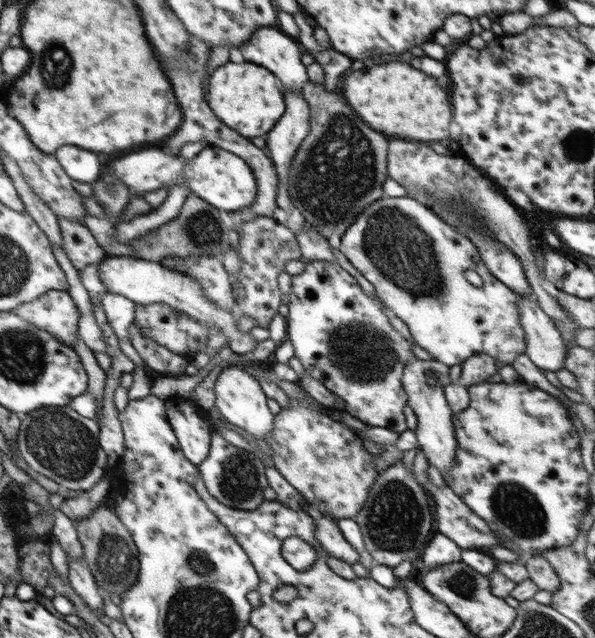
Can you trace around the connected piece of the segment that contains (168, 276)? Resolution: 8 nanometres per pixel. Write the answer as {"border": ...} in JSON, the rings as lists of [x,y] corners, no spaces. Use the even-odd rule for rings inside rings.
{"border":[[[122,255],[121,257],[106,256],[98,268],[103,283],[110,293],[121,294],[138,304],[163,303],[172,309],[184,312],[186,315],[198,320],[207,326],[216,326],[222,330],[229,340],[229,347],[239,355],[252,352],[258,342],[254,341],[250,332],[242,333],[236,323],[237,312],[228,312],[209,302],[201,290],[197,278],[186,276],[183,273],[169,270],[160,262],[142,260],[134,256]]]}

